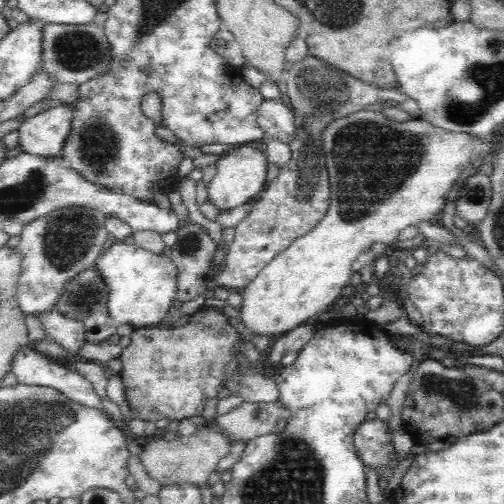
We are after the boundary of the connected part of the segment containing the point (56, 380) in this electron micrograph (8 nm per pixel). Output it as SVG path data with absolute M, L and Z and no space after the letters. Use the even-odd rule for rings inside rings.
M30 345L18 348L15 360L13 361L10 372L16 377L17 384L28 386L42 386L58 390L63 396L69 400L81 404L84 407L100 408L106 415L108 413L103 410L101 398L94 393L92 384L85 380L78 371L73 370L65 364L60 364L55 360L50 360L38 352L35 352Z

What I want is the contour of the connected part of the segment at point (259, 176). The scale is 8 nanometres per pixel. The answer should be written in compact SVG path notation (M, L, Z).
M242 144L232 147L216 162L216 172L207 189L208 202L223 212L246 204L257 199L260 192L267 186L266 175L268 172L267 156L264 152Z

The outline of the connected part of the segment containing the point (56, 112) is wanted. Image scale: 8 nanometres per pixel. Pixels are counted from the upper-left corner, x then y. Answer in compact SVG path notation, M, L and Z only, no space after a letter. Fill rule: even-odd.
M61 103L27 118L17 130L20 148L36 156L59 154L70 132L72 116L71 105Z

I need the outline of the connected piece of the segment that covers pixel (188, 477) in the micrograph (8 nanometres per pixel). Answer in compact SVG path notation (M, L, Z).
M213 423L198 429L189 436L181 435L178 438L152 440L142 444L142 453L139 456L143 468L150 478L157 480L161 485L180 484L182 482L202 484L207 482L210 472L217 468L220 459L229 452L232 442L220 433Z

